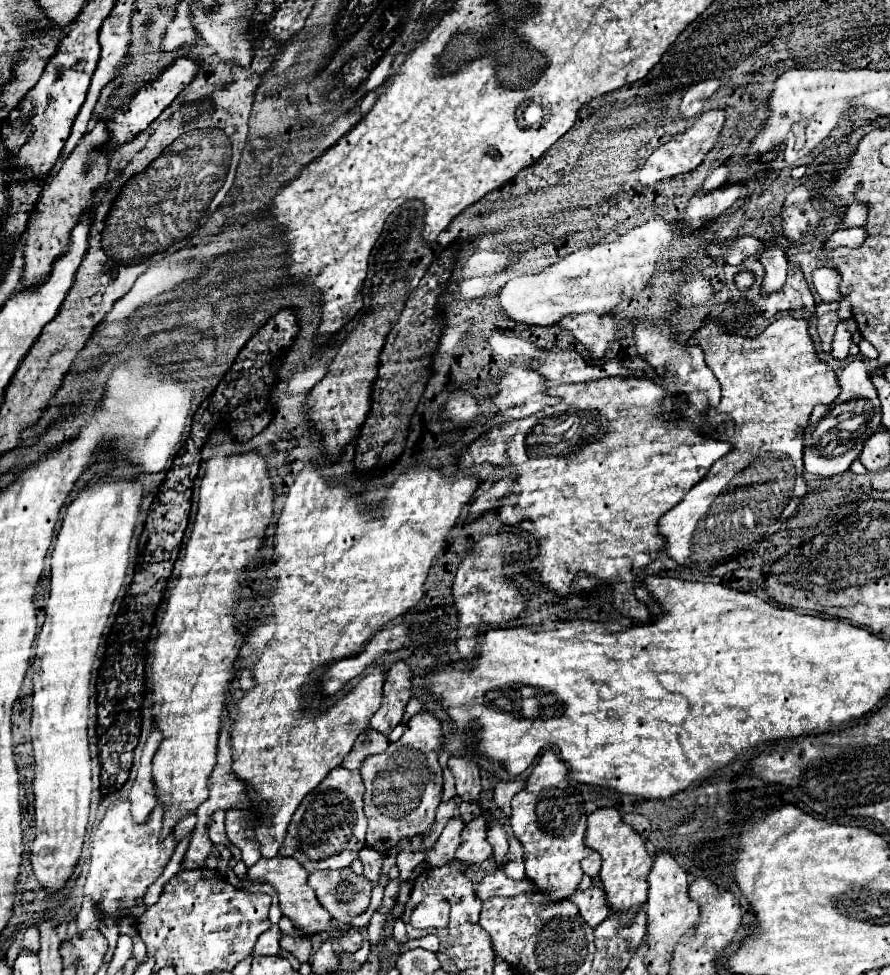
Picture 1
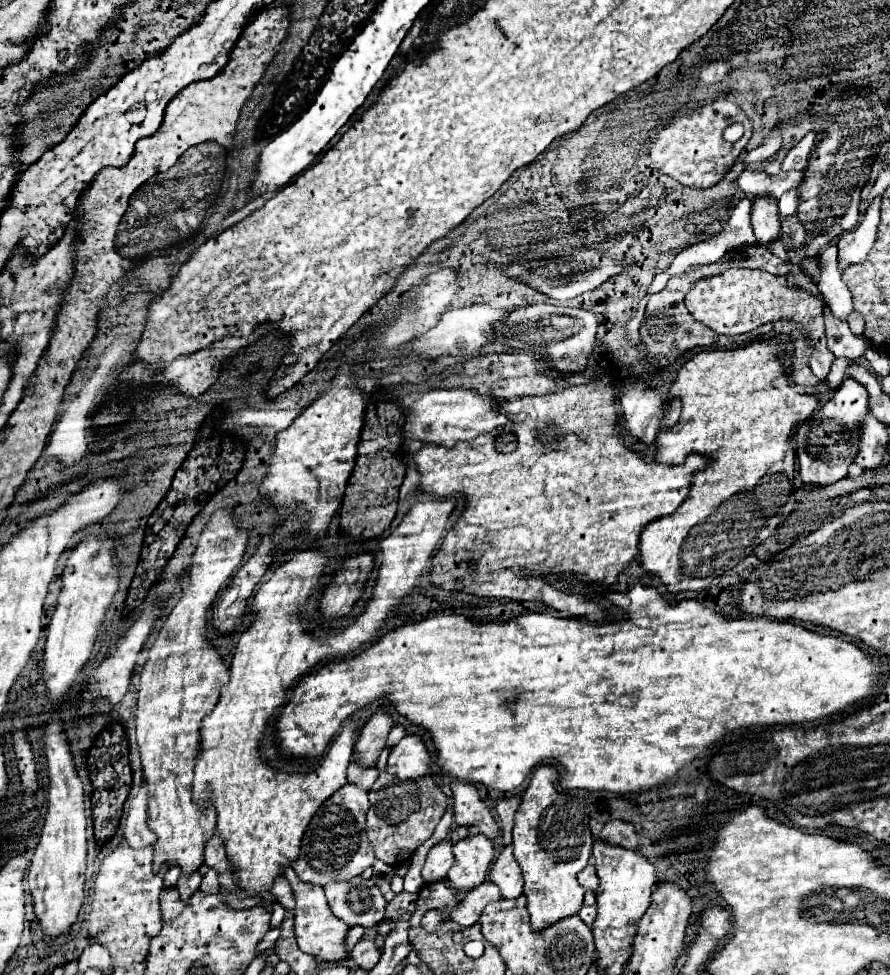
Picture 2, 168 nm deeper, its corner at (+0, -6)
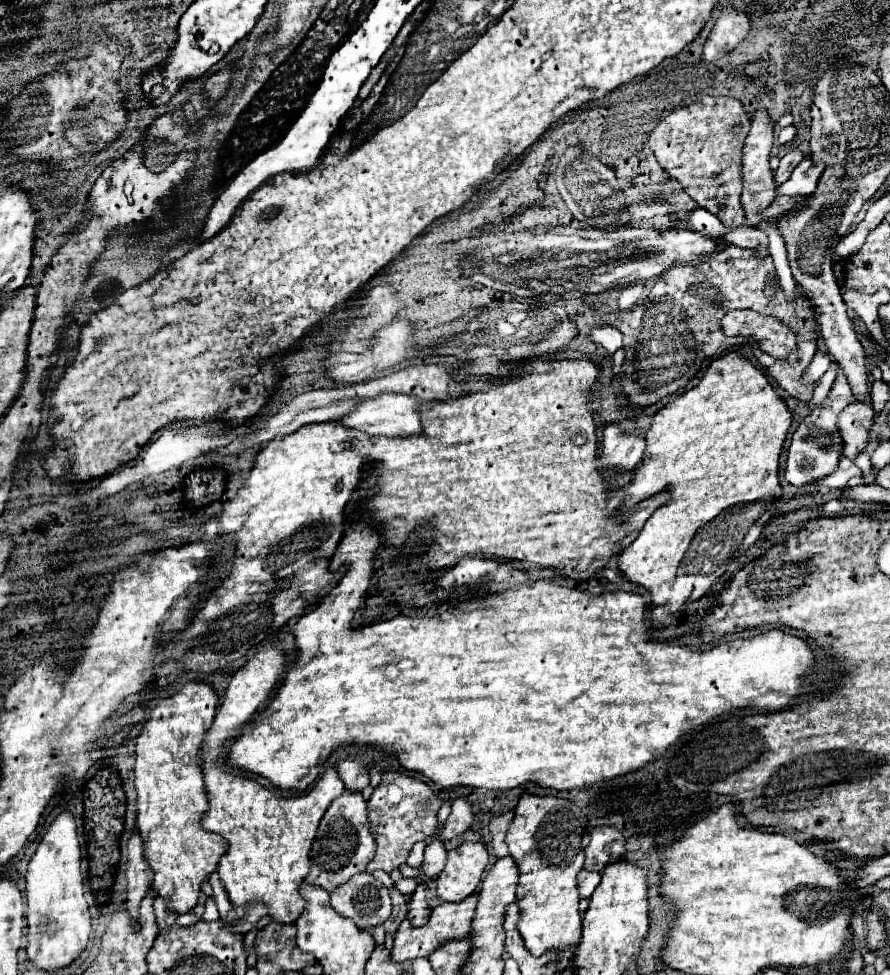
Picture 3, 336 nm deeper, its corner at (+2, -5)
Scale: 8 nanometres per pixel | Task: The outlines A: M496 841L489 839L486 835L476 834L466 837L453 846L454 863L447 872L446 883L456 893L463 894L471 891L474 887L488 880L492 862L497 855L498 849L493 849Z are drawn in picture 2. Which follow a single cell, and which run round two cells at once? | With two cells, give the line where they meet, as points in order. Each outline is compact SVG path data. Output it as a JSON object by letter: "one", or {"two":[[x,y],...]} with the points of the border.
{"A":"one"}

